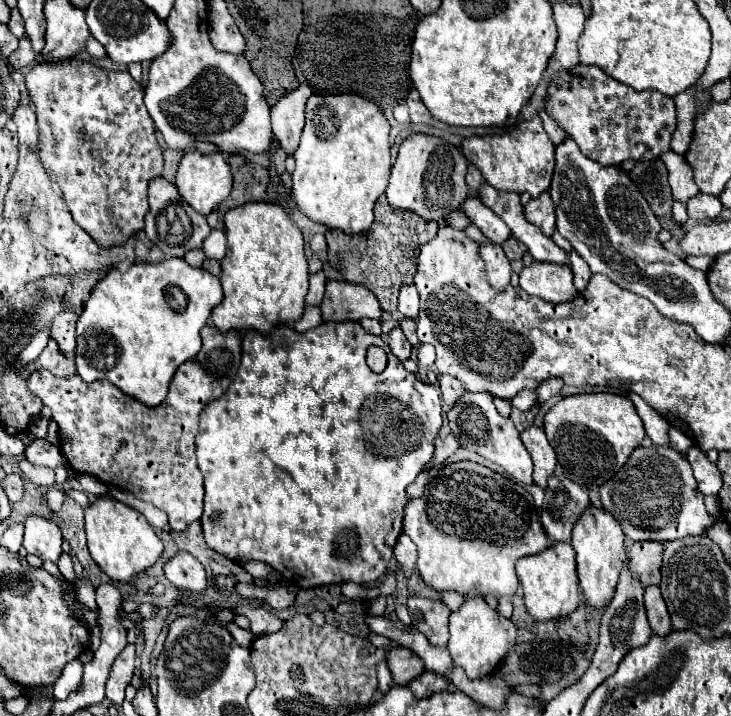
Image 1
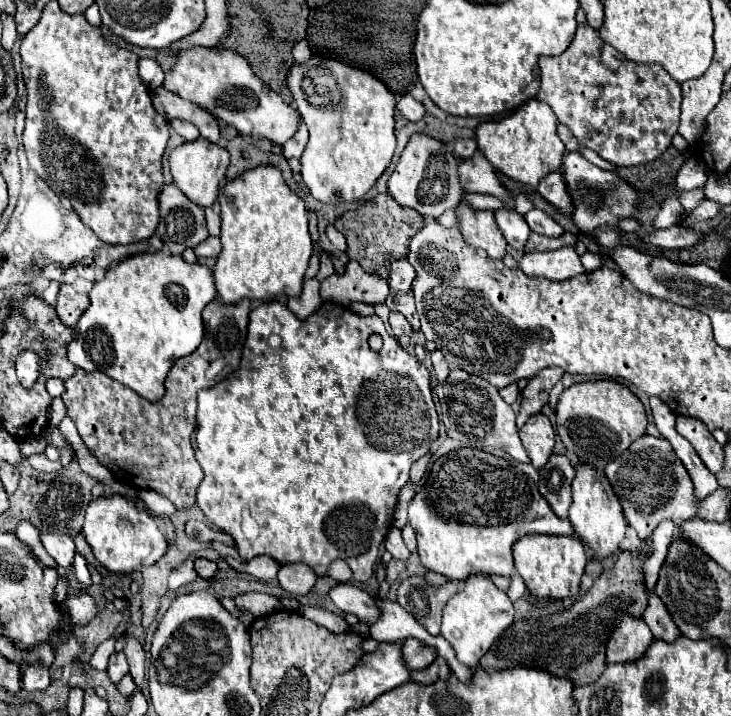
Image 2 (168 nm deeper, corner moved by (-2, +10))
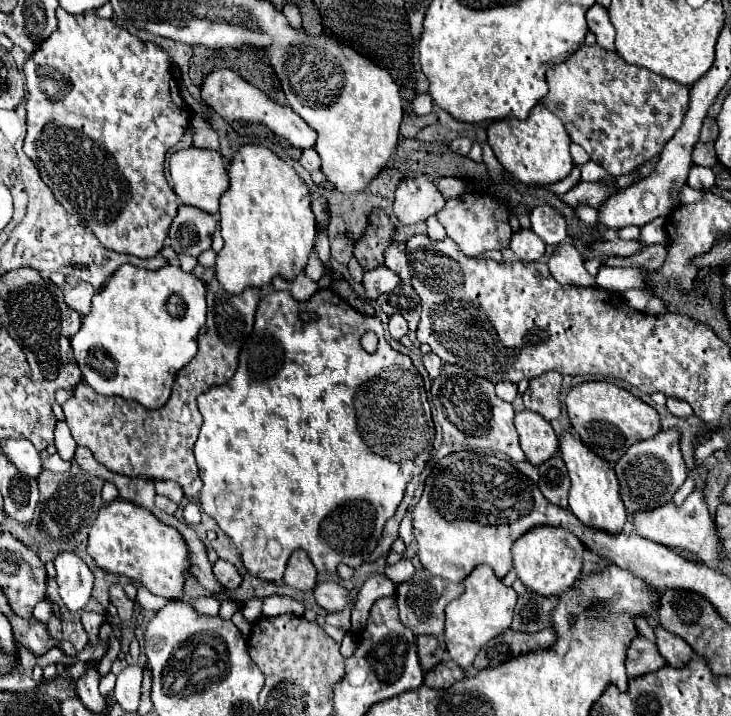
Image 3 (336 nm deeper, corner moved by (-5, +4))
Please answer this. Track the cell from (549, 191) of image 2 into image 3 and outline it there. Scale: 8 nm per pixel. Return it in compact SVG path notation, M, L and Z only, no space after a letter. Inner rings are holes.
M577 182L571 190L567 190L565 194L559 196L561 202L565 202L567 206L571 208L577 208L577 206L593 206L593 208L599 208L607 196L611 196L615 192L615 184L611 184L609 188L605 188L603 184L589 184L589 182Z

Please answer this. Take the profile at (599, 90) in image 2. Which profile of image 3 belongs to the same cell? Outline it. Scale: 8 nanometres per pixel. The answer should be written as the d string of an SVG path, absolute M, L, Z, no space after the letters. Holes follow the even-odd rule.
M585 44L573 56L569 56L567 62L549 68L547 84L549 92L541 102L563 120L571 140L583 146L589 158L601 164L615 178L629 174L647 160L659 156L665 144L679 130L689 104L689 86L677 84L641 66L627 64L621 60L617 52L605 50L599 44L593 46Z

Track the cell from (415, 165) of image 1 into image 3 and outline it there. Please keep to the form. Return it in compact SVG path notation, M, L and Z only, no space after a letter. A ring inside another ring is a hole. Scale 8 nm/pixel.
M417 174L405 178L397 184L395 190L395 216L403 224L415 224L437 214L445 206L445 196L437 192L433 180L427 174Z

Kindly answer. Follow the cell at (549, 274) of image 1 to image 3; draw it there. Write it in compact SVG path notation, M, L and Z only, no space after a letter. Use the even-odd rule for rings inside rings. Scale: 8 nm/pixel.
M561 244L549 258L549 270L561 284L577 284L577 286L595 286L595 278L585 270L583 256L571 246Z

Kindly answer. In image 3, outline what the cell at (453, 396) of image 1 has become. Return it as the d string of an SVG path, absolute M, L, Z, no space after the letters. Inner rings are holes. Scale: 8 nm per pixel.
M433 352L423 354L423 364L425 364L425 370L429 372L429 376L431 376L431 378L437 378L437 376L441 374L443 362L441 362L441 358L437 358Z

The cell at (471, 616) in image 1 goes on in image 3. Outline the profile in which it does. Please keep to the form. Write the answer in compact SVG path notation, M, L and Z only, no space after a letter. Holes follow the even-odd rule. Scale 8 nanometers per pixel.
M481 564L479 568L475 568L465 580L463 580L465 592L455 598L445 614L445 644L447 644L447 652L449 656L463 668L469 670L475 662L477 652L495 636L499 636L501 632L505 632L511 626L511 618L513 618L513 608L517 602L517 594L513 588L507 588L489 566Z

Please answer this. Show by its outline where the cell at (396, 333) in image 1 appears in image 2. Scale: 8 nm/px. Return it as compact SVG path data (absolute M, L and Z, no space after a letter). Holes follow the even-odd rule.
M390 312L389 324L396 338L398 338L398 336L402 336L402 334L410 334L410 332L412 332L412 328L410 328L408 320L406 320L406 318L404 318L400 312Z

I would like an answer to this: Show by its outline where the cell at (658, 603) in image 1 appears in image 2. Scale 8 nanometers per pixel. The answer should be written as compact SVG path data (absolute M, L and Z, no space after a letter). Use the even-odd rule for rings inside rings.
M654 592L648 598L648 608L644 612L644 620L646 620L646 624L652 630L652 634L654 634L656 640L664 640L664 642L672 644L680 636L678 626L672 622L670 614L662 606L662 600Z

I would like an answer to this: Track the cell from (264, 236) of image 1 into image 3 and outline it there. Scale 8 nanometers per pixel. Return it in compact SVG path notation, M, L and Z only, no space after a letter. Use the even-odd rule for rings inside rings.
M241 146L229 164L229 188L221 194L219 206L219 226L221 236L225 240L223 250L217 254L217 280L229 294L241 294L245 288L265 288L271 286L275 276L293 282L299 276L309 260L309 254L315 244L315 216L311 212L311 196L305 182L297 176L297 172L287 166L281 158L277 158L269 148L263 146Z

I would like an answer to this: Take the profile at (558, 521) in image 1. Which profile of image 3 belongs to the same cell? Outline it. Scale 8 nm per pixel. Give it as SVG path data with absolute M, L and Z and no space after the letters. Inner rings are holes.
M553 456L549 460L545 460L539 466L539 490L543 492L543 496L561 506L567 508L567 496L569 496L569 474L565 468L565 462L561 460L561 456Z

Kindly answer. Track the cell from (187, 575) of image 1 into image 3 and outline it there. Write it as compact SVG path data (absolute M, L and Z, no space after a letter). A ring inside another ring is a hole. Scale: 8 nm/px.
M217 560L217 562L213 564L213 574L215 574L215 578L217 578L227 590L237 588L239 582L241 582L241 576L239 576L239 572L235 570L235 566L229 564L229 562L225 562L225 560Z

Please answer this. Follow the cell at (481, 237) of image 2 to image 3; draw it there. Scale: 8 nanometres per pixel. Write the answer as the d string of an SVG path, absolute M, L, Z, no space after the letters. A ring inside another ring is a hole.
M475 192L447 200L445 208L437 212L439 222L447 230L447 236L457 242L457 246L465 256L481 256L483 252L507 248L509 238L513 234L507 216L509 216L509 208L501 200L495 200L489 194L475 194Z

